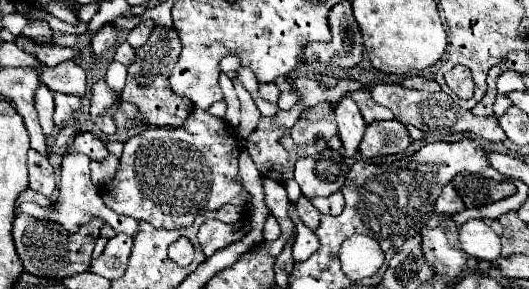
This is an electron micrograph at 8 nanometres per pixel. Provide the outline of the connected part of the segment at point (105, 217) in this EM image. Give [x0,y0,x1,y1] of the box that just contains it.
[20,153,137,237]

